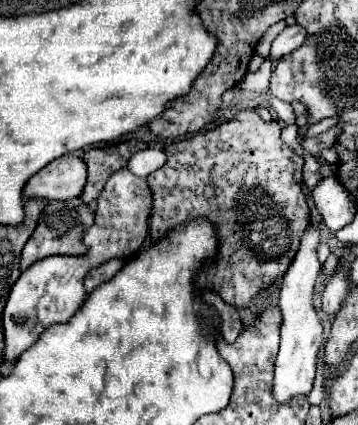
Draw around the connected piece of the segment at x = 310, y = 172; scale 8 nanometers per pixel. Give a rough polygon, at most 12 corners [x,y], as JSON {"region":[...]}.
{"region":[[306,158],[304,184],[312,190],[320,182],[320,164]]}

